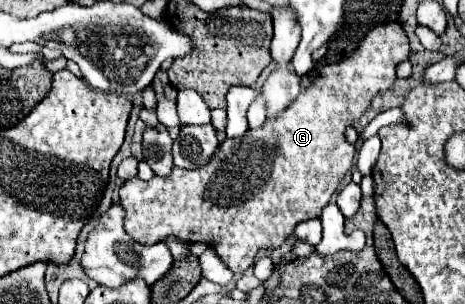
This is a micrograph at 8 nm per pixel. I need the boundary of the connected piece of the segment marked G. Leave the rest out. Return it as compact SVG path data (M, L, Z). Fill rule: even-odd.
M400 23L376 25L376 29L364 37L360 47L348 59L320 65L304 75L300 95L278 119L248 131L240 139L226 139L208 165L194 171L174 167L168 177L154 175L150 181L142 181L140 177L128 179L120 187L120 203L126 211L126 233L142 245L160 243L168 235L180 237L186 243L204 241L236 275L242 275L254 265L254 257L260 249L280 247L294 233L298 223L320 217L324 205L330 201L344 173L352 165L354 145L350 145L344 137L346 127L360 121L360 117L370 109L372 99L382 89L390 89L394 85L396 65L408 57L410 45Z

